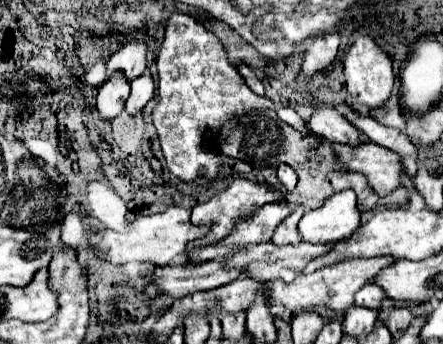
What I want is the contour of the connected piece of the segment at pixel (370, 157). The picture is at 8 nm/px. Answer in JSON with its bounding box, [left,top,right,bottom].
[334,143,406,197]

